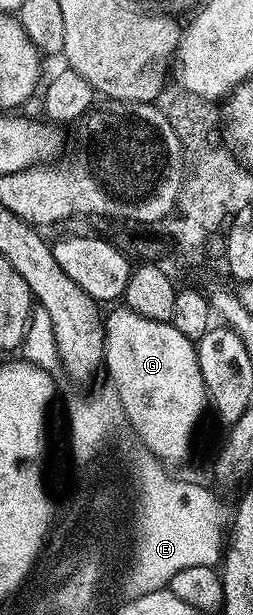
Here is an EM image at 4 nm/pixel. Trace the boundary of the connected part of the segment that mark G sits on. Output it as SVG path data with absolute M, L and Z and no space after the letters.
M119 308L104 318L106 327L105 373L110 373L112 389L119 393L127 418L154 451L178 458L186 449L186 438L202 410L206 385L195 343L176 332L170 322L148 320L136 312Z

